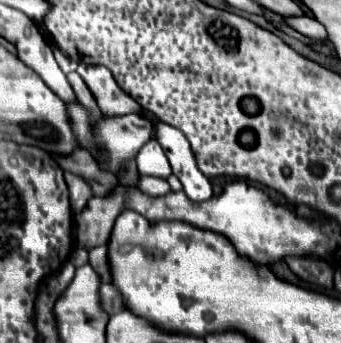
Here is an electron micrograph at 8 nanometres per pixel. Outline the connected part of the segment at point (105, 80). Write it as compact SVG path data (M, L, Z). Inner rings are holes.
M79 64L77 72L85 80L85 84L93 92L93 96L97 98L97 104L99 104L101 112L105 112L109 116L141 112L141 106L127 92L123 92L117 86L117 82L113 80L111 72L104 66Z

